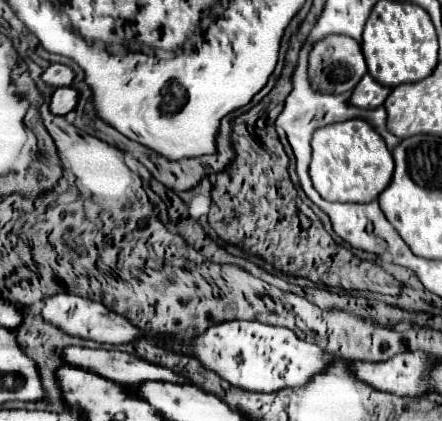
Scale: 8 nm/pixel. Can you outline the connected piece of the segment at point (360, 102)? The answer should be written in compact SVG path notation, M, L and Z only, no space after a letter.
M365 75L357 87L351 93L351 105L361 107L361 109L375 109L379 105L383 105L383 101L387 99L387 95L391 93L391 89L385 89L385 85L377 85L377 81L373 81L373 77Z

